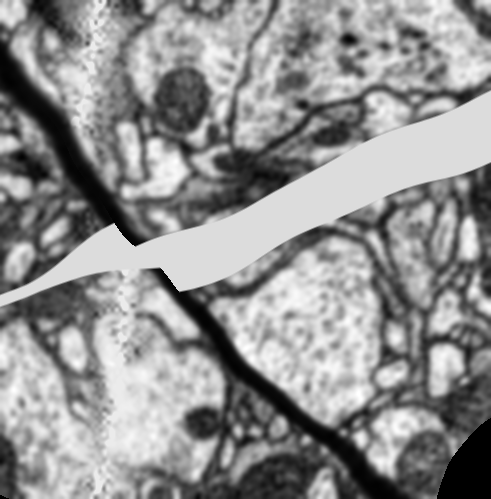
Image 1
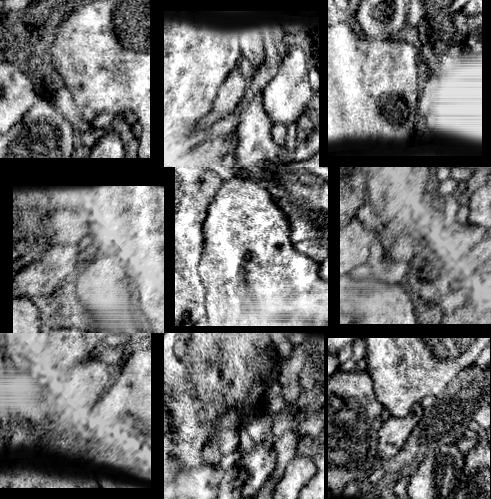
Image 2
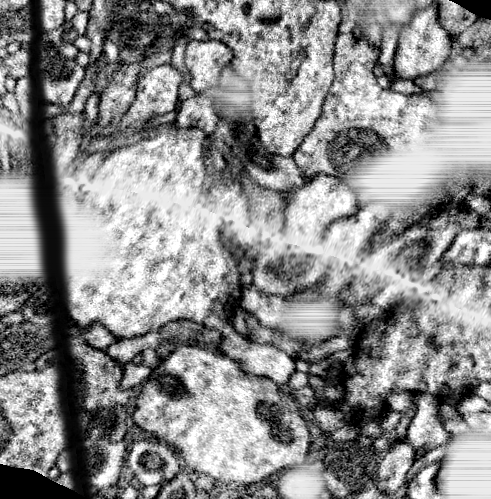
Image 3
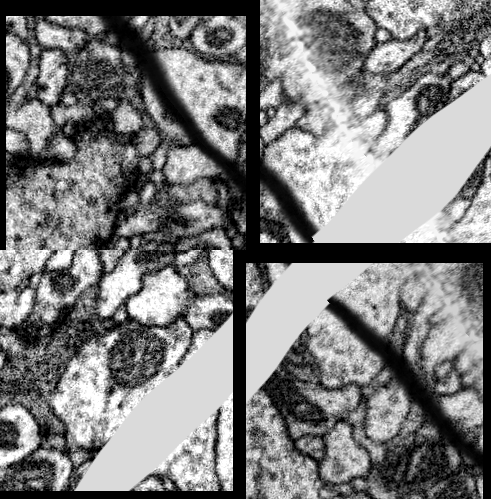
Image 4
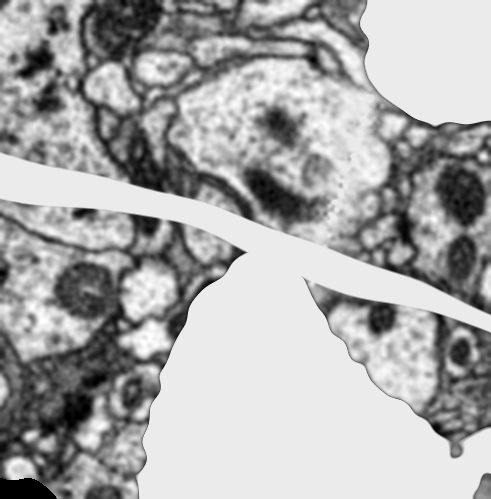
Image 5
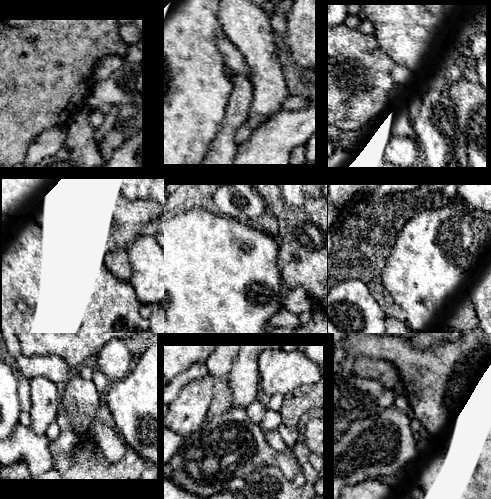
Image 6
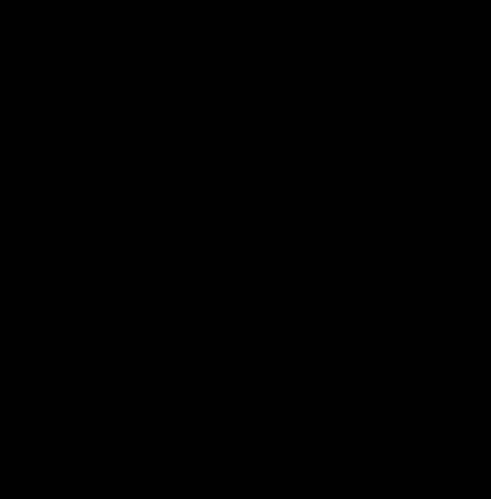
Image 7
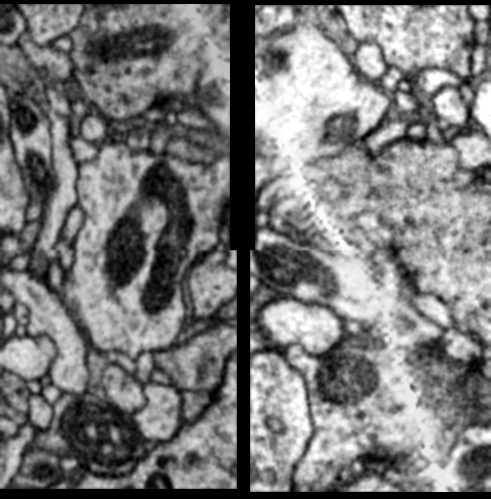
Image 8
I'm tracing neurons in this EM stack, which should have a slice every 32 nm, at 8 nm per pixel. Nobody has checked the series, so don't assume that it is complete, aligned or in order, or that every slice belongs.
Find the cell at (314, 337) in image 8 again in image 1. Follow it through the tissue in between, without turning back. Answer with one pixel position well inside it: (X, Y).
(167, 176)

